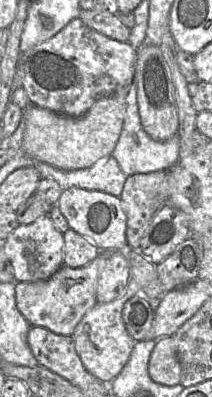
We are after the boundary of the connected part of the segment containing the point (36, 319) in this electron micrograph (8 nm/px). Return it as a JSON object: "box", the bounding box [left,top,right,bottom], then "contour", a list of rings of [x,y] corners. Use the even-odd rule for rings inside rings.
{"box":[16,251,111,336],"contour":[[[101,251],[89,264],[80,268],[63,266],[45,281],[16,282],[16,307],[31,326],[43,327],[55,334],[71,336],[83,316],[97,302],[97,283],[111,251]]]}

